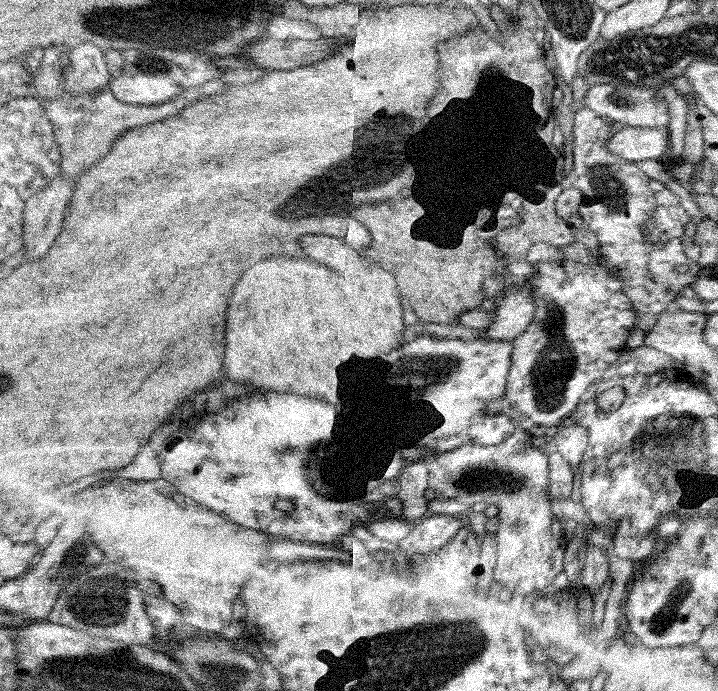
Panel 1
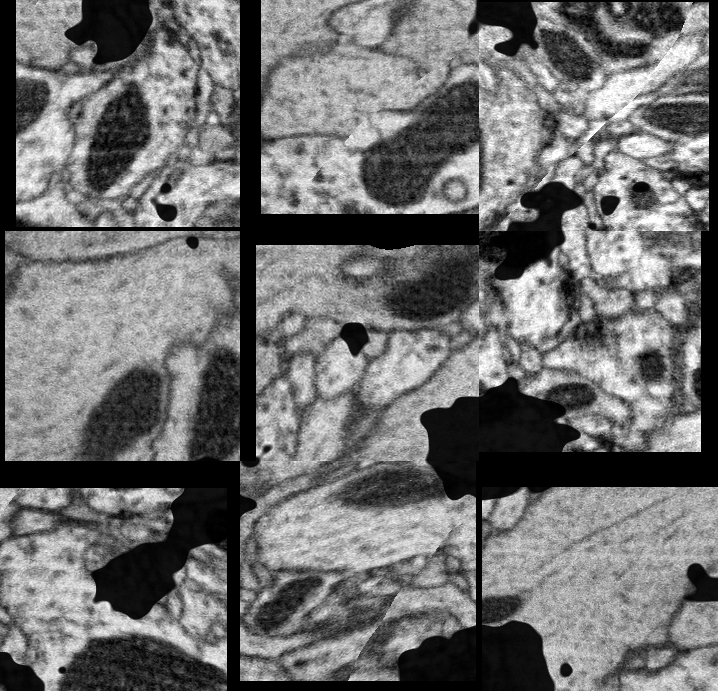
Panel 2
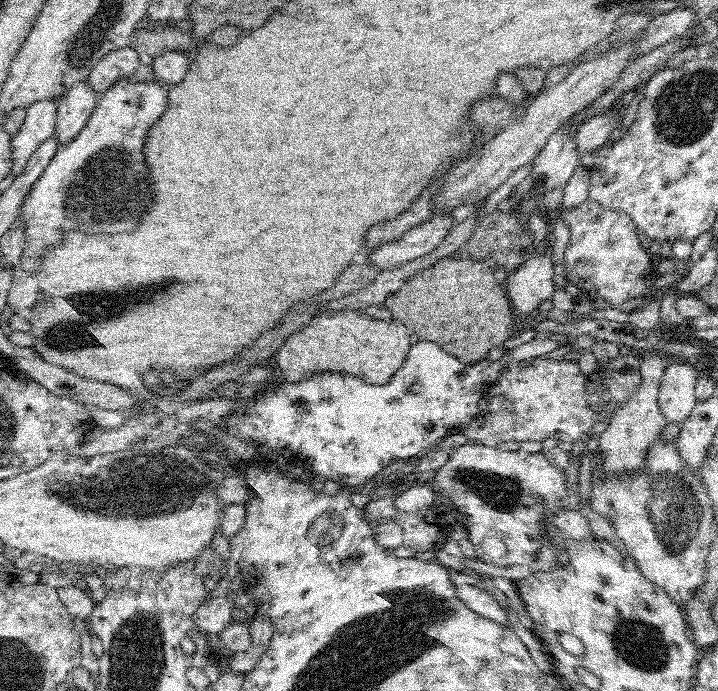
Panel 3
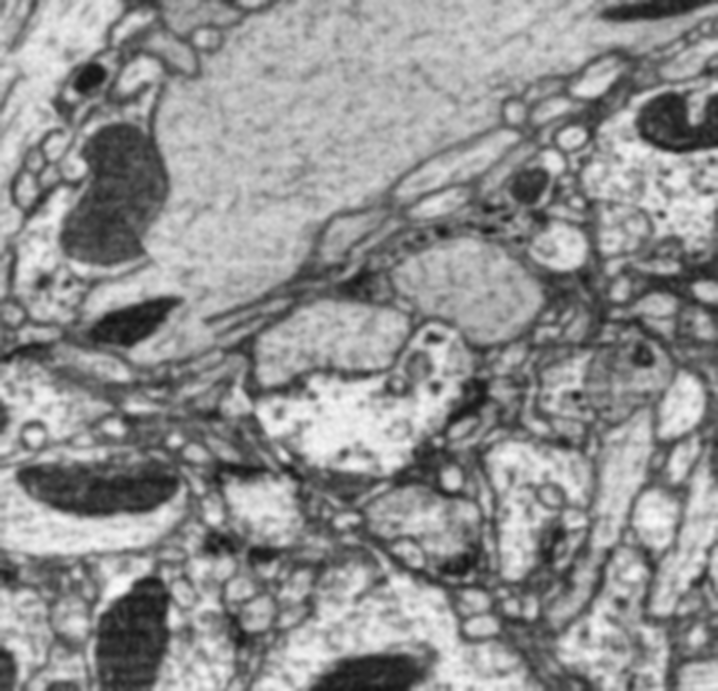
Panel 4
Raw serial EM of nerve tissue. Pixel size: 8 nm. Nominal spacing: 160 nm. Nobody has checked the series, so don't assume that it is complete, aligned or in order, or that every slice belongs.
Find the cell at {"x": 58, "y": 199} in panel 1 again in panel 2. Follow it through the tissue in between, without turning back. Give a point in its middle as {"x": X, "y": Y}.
{"x": 514, "y": 501}

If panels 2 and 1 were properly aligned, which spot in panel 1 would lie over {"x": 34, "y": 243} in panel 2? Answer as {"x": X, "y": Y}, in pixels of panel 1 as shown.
{"x": 310, "y": 25}

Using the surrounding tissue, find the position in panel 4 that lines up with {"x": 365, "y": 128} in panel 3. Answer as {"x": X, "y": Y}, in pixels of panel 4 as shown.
{"x": 365, "y": 116}

